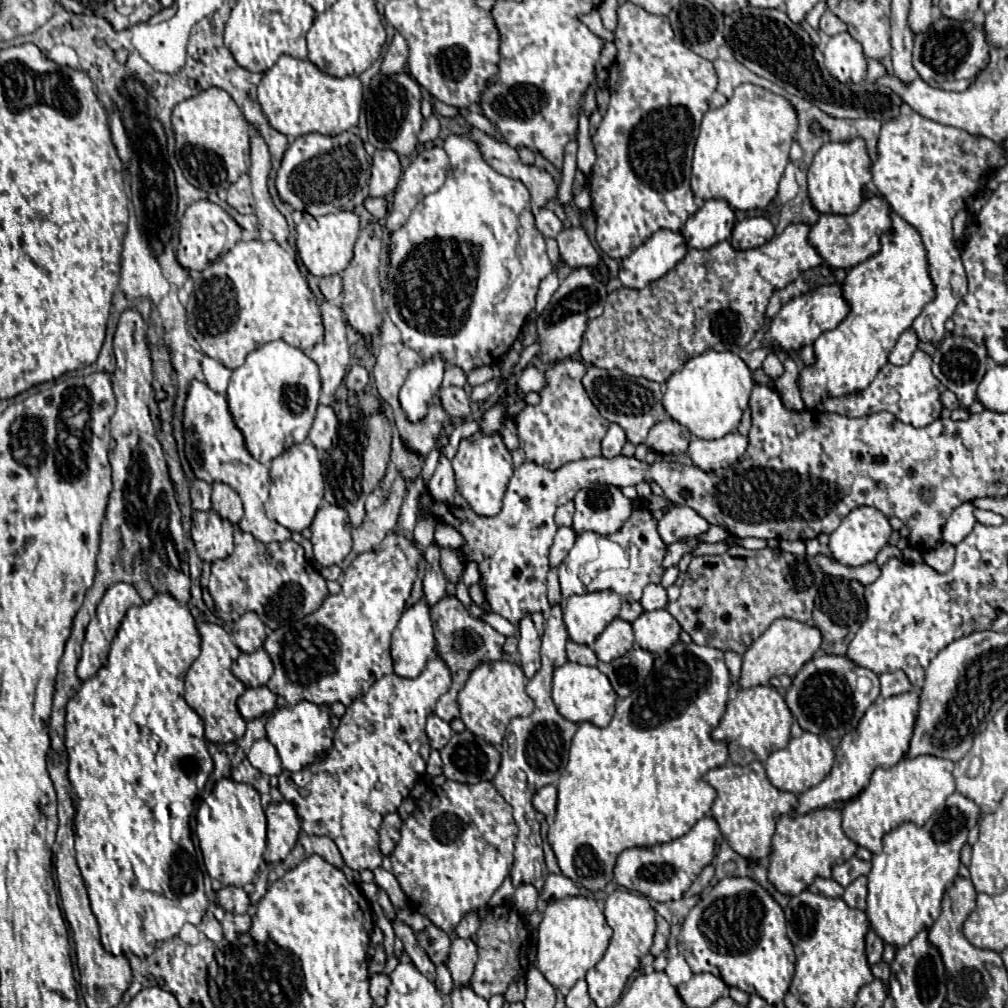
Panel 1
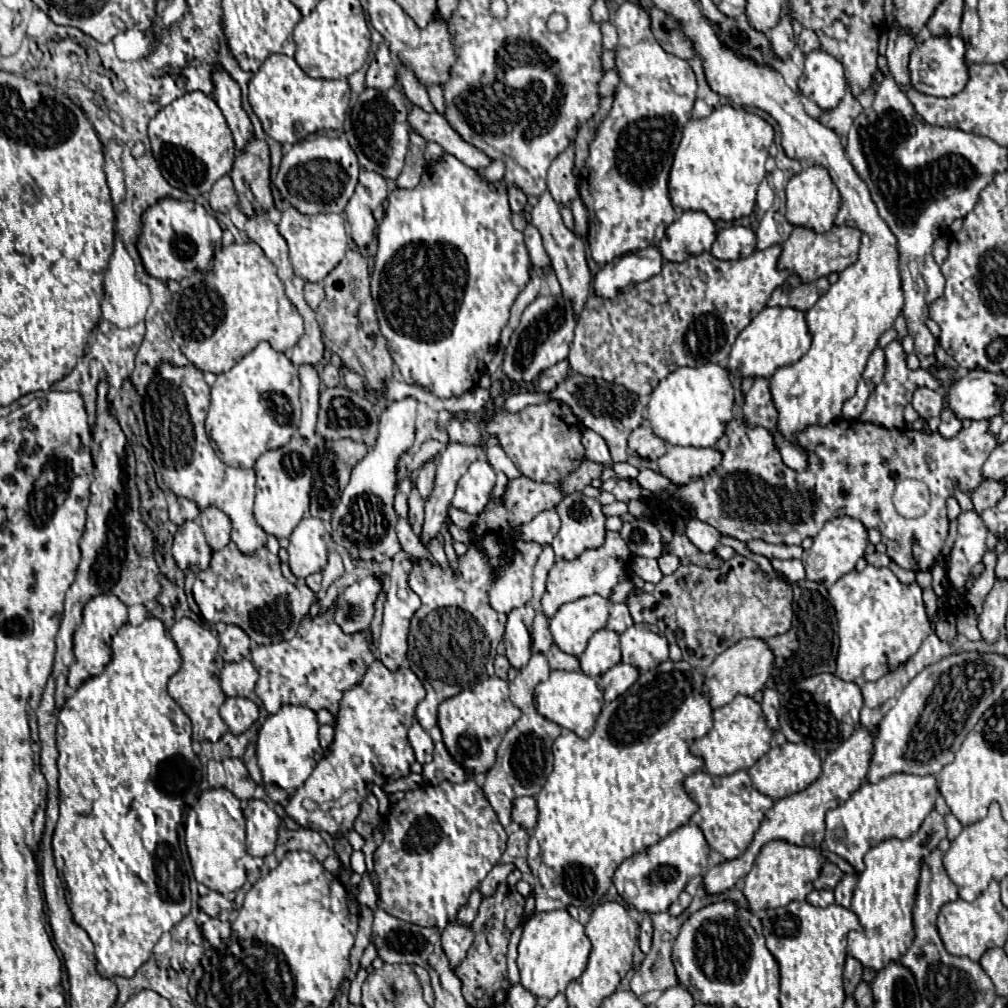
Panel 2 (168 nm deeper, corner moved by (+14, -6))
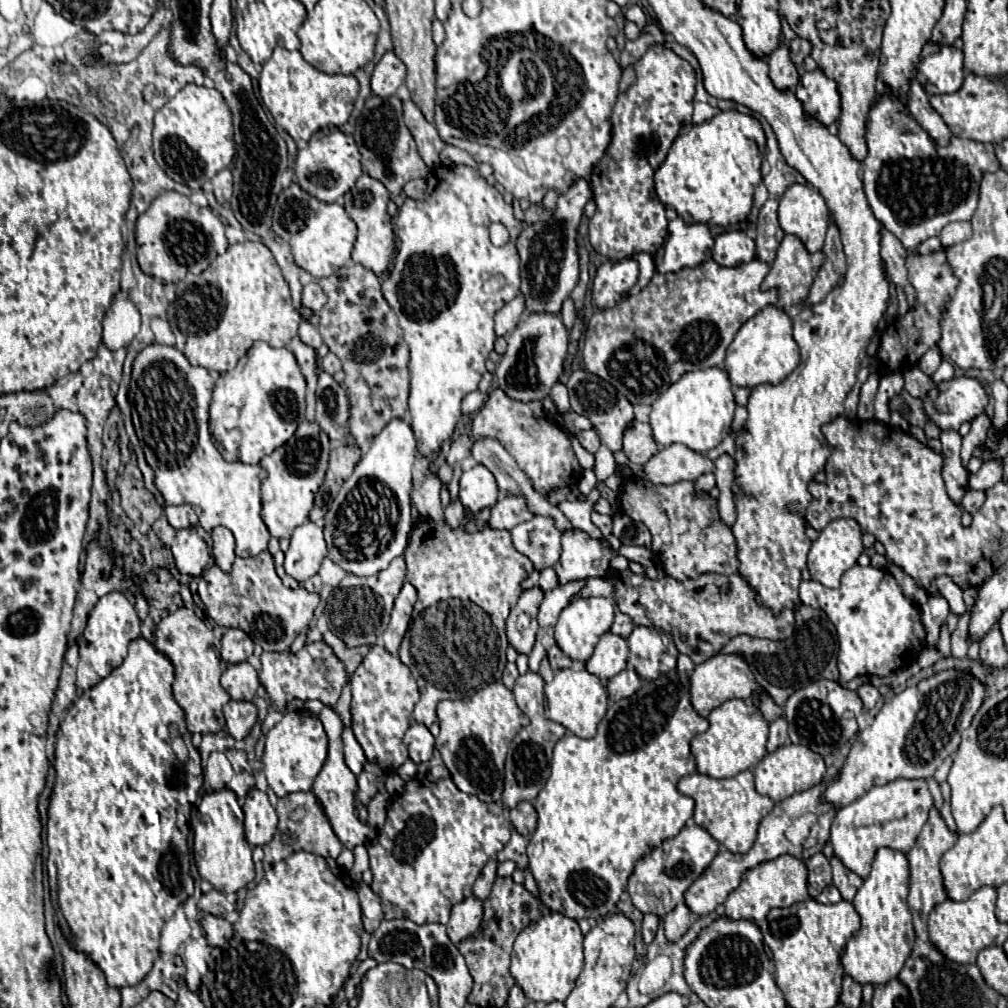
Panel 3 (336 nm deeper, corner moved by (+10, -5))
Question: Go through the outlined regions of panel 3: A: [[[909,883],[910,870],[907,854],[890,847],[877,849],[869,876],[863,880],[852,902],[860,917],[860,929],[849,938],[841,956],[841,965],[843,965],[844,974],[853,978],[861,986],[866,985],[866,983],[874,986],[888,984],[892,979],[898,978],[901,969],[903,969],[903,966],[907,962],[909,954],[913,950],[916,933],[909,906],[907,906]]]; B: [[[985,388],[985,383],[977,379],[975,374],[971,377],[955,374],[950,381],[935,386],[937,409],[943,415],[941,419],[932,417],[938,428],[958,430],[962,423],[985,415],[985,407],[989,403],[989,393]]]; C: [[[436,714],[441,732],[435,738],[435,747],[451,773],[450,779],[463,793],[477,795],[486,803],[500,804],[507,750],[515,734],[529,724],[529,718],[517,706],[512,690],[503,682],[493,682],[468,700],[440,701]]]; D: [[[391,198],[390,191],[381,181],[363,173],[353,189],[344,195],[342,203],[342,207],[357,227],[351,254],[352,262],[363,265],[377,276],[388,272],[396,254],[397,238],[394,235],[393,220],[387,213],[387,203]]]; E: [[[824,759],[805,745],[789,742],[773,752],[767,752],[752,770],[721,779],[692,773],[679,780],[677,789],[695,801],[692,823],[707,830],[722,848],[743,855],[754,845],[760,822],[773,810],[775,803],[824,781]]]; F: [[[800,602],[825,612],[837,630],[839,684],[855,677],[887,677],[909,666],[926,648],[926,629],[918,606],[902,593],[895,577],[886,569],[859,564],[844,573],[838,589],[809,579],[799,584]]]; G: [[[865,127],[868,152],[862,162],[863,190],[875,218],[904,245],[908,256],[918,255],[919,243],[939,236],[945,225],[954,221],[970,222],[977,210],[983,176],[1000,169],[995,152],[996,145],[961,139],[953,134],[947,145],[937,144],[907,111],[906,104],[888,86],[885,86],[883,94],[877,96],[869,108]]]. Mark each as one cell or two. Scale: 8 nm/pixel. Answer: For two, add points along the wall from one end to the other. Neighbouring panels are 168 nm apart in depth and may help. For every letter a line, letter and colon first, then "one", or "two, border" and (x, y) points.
A: one
B: one
C: one
D: one
E: two, border (752, 770), (754, 788), (760, 794), (766, 794), (775, 802)
F: one
G: one

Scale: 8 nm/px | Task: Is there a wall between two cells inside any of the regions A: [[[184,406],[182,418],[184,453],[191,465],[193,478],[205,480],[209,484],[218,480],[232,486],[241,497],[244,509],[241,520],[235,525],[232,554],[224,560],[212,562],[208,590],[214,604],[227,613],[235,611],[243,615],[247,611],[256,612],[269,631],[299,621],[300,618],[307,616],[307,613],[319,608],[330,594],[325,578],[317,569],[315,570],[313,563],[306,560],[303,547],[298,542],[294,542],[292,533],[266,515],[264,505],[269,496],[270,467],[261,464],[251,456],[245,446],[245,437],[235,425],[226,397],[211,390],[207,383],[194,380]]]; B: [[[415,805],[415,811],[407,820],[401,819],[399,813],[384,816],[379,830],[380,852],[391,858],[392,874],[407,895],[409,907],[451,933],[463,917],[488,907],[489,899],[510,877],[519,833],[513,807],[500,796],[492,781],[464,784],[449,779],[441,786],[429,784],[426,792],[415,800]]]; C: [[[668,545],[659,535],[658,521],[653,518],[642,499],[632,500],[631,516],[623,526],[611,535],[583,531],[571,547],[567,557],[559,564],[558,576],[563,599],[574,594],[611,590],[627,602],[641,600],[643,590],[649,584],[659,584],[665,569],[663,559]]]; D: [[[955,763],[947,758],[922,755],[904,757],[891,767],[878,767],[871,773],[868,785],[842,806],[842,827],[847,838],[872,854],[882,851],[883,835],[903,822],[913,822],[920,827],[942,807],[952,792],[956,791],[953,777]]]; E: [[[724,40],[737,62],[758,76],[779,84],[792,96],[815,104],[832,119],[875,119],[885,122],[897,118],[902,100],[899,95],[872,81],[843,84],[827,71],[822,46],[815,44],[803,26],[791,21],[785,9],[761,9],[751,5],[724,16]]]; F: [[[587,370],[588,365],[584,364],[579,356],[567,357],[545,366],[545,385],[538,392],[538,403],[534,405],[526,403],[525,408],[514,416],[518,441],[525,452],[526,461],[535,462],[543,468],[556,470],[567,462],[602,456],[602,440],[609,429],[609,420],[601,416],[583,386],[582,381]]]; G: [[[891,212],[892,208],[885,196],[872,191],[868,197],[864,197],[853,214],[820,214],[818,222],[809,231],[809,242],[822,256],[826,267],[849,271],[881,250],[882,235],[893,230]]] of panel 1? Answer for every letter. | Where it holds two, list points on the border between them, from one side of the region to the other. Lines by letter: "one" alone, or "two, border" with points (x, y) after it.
A: two, border (235, 528), (248, 531), (265, 543), (291, 539)
B: two, border (403, 820), (400, 826), (400, 837), (390, 852), (390, 857)
C: one
D: one
E: one
F: one
G: one

